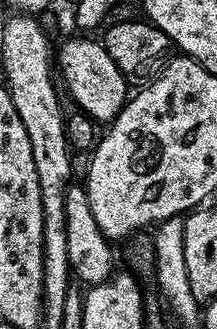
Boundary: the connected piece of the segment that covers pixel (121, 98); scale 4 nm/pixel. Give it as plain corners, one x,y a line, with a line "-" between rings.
78,36
82,38
70,38
62,47
56,50
56,66
62,72
67,87
70,90
70,98
75,102
77,109
85,115
89,115
98,124
109,124
118,117
118,113
128,101
126,86
128,79
122,75
120,68
116,68
116,60
108,56
106,47
101,41
90,36

